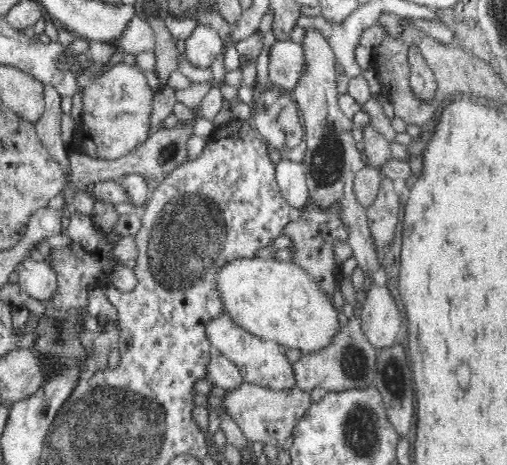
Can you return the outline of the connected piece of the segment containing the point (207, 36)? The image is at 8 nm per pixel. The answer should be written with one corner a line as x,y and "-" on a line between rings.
197,24
191,35
184,40
185,52
183,59
197,68
207,68
213,64
215,56
223,50
220,34
207,25

